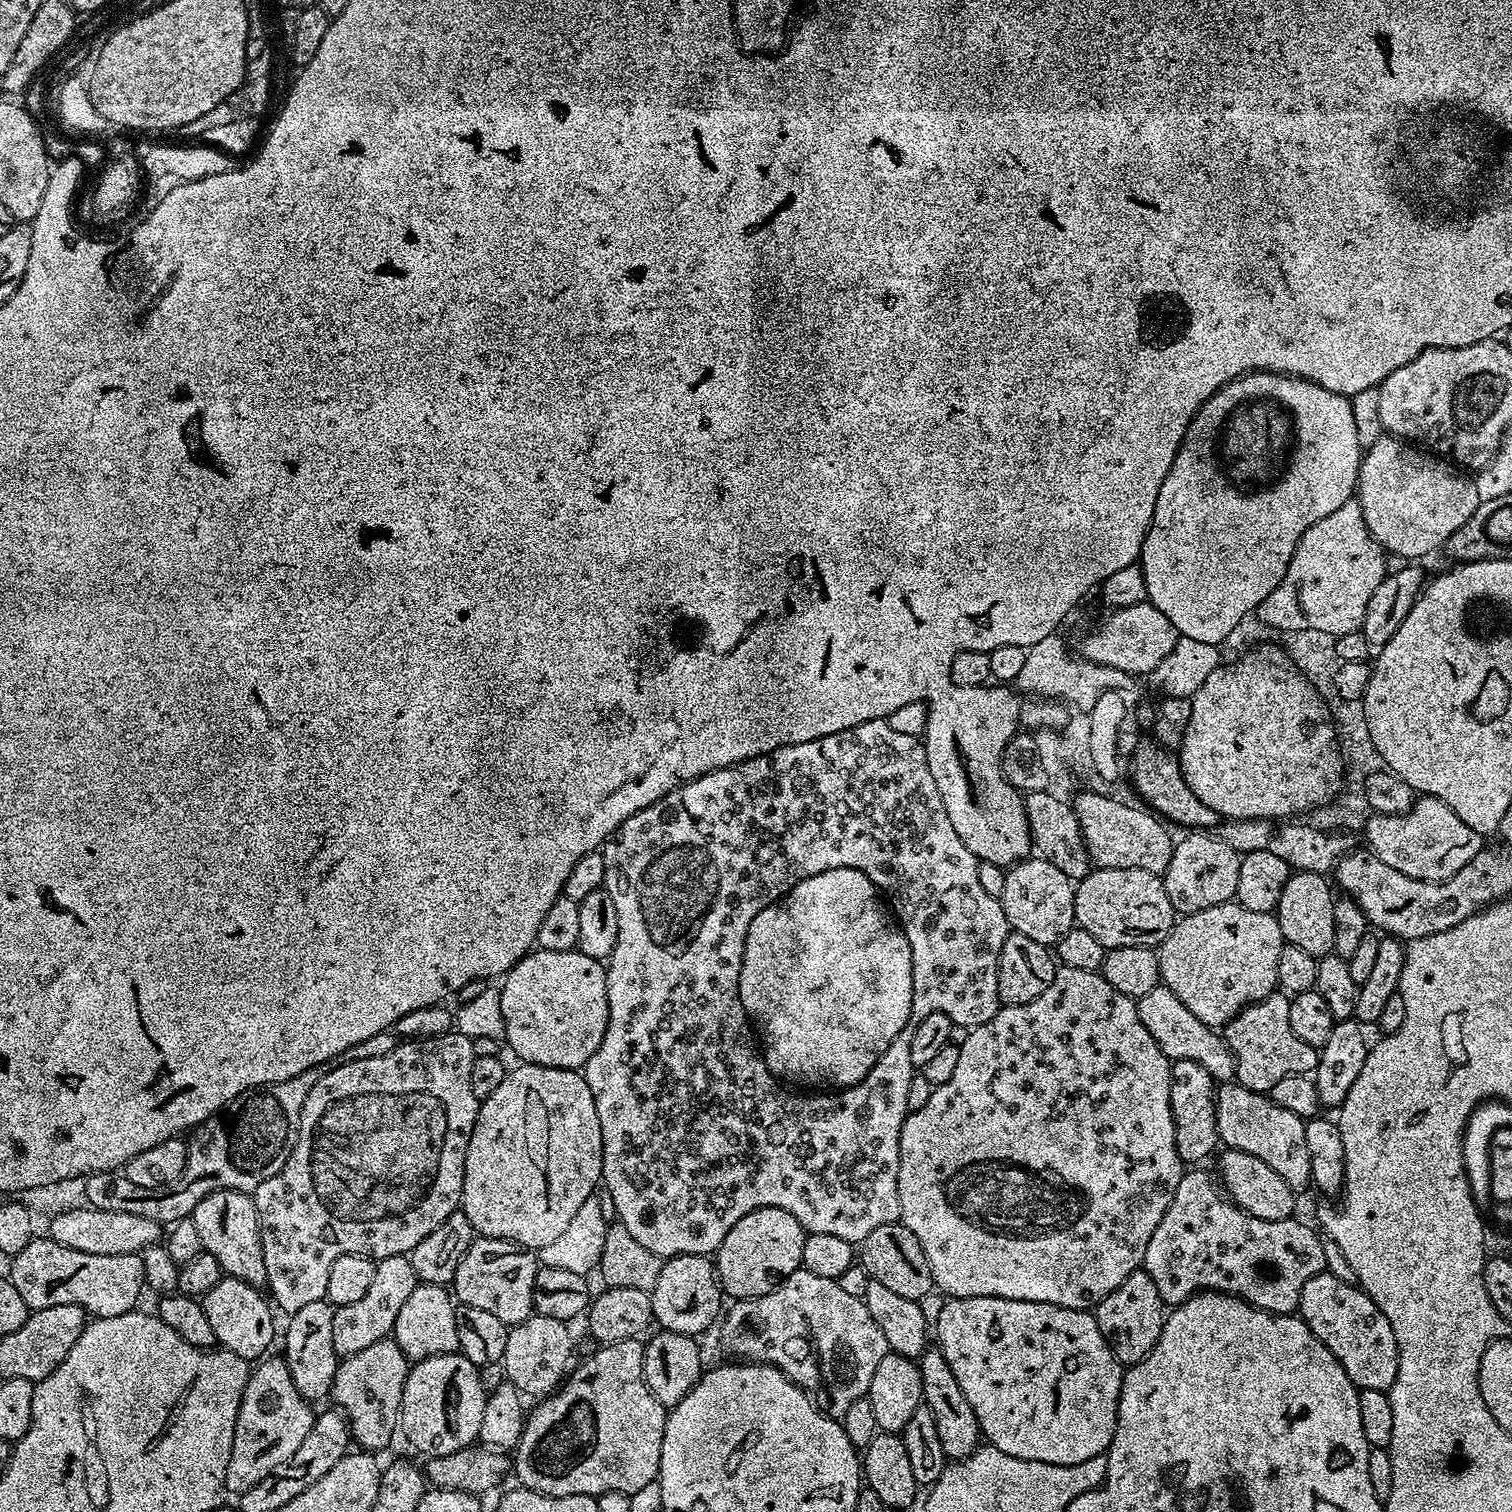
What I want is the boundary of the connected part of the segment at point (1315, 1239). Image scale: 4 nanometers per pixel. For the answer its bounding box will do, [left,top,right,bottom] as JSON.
[1142,1170,1326,1316]

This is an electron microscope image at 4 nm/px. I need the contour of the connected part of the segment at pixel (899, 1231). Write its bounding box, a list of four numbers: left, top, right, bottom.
[858,1223,933,1301]

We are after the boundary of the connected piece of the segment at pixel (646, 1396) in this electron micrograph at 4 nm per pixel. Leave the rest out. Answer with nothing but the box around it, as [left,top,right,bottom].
[514,1339,669,1496]

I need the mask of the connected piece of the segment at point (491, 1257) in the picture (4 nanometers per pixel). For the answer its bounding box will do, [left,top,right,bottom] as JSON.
[450,1235,538,1324]

